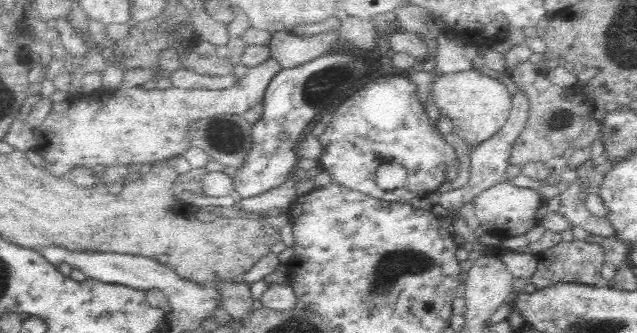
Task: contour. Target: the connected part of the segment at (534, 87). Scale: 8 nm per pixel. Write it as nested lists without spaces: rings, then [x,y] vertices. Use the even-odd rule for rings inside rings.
[[[529,60],[510,72],[512,82],[523,89],[530,102],[527,122],[509,155],[510,165],[523,167],[529,162],[547,164],[553,157],[563,156],[591,120],[590,100],[579,101],[579,96],[576,95],[571,99],[566,98],[564,89],[552,83],[543,73]]]

